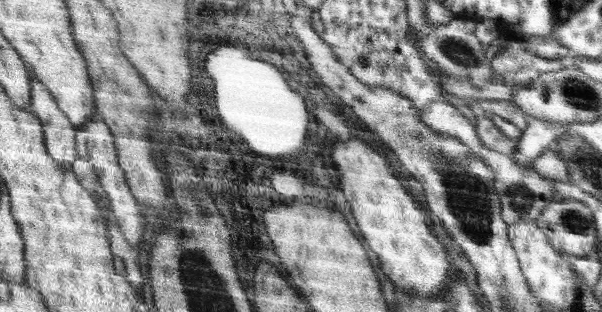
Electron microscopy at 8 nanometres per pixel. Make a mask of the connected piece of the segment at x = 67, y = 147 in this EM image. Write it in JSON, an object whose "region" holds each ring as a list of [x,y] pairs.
{"region":[[[32,74],[33,81],[33,111],[45,124],[46,143],[50,155],[72,169],[76,159],[81,157],[77,143],[77,125],[58,103],[54,93],[42,81]]]}

